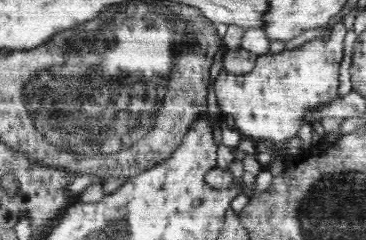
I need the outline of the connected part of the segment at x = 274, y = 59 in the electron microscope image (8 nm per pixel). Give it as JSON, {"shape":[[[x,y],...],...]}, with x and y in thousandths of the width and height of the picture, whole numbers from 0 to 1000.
{"shape":[[[937,83],[913,104],[902,171],[885,188],[880,171],[850,171],[833,179],[825,204],[809,213],[776,208],[762,225],[721,225],[702,233],[697,288],[678,304],[634,304],[626,288],[607,288],[590,338],[585,338],[585,388],[593,433],[601,446],[601,479],[615,488],[634,479],[642,538],[661,563],[694,571],[694,579],[732,579],[743,604],[770,596],[776,579],[809,571],[809,554],[831,521],[828,488],[863,442],[904,425],[929,396],[923,371],[923,271],[940,221],[940,158],[948,125]]]}

